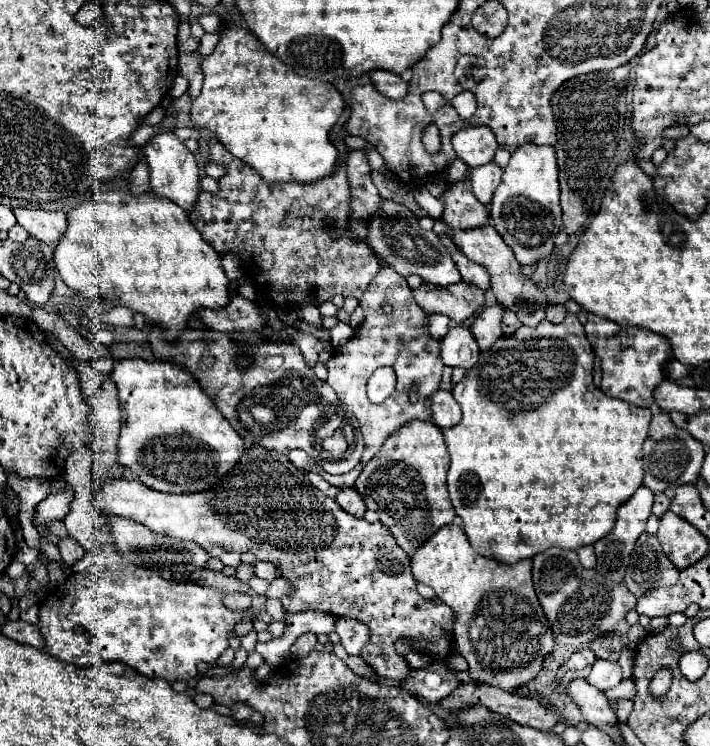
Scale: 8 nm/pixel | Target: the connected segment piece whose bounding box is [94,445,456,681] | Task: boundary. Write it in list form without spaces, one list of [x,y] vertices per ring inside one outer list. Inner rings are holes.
[[[252,445],[250,449],[246,449],[236,467],[232,467],[232,471],[228,471],[228,475],[224,475],[224,479],[220,479],[220,483],[216,487],[210,487],[208,491],[170,495],[148,489],[136,479],[110,479],[108,483],[96,483],[94,509],[102,517],[128,517],[140,525],[146,525],[154,533],[194,541],[196,545],[204,547],[210,557],[220,557],[226,551],[250,551],[256,555],[258,561],[278,565],[284,577],[296,587],[292,599],[282,601],[286,611],[298,613],[306,609],[316,609],[334,617],[350,617],[368,625],[370,645],[362,649],[360,657],[380,677],[396,681],[406,679],[410,667],[402,657],[398,657],[394,649],[394,643],[402,637],[412,639],[420,655],[426,655],[430,659],[446,659],[454,649],[454,611],[436,597],[420,597],[420,593],[416,591],[416,579],[410,571],[410,559],[396,545],[388,527],[384,527],[382,523],[372,525],[366,519],[356,519],[348,515],[334,499],[326,497],[322,491],[310,485],[308,477],[290,461],[280,463],[272,459],[272,453],[260,445]]]

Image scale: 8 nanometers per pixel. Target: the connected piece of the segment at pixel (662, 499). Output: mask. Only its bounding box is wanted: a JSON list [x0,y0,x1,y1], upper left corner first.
[652,493,670,517]

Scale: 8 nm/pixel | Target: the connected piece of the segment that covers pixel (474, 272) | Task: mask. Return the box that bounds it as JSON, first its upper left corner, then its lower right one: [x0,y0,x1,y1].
[450,241,490,291]

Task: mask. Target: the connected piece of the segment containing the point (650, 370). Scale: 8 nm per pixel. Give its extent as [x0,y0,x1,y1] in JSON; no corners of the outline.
[586,315,670,407]

